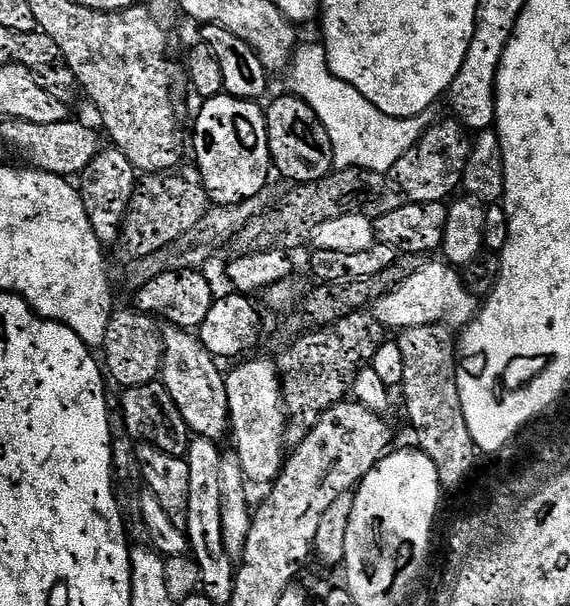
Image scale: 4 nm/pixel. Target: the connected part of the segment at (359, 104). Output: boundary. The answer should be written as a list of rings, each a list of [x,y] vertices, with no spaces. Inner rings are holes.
[[[321,43],[298,44],[287,77],[293,80],[292,92],[302,97],[327,127],[332,141],[333,163],[338,170],[359,168],[389,173],[431,124],[430,118],[425,115],[393,117],[379,111],[361,92],[336,77],[329,69],[325,46]]]

